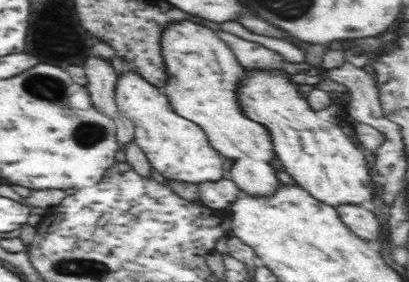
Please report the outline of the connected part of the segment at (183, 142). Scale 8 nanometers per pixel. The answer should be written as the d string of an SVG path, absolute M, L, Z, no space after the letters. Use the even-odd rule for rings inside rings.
M127 68L120 74L115 84L115 103L119 114L133 123L135 143L163 177L192 184L224 178L224 158L212 147L202 127L176 114L167 96L138 72Z

